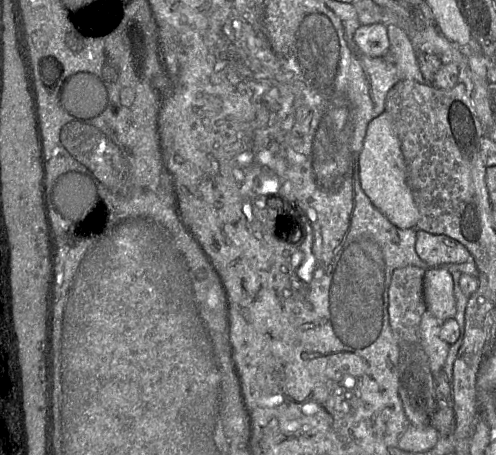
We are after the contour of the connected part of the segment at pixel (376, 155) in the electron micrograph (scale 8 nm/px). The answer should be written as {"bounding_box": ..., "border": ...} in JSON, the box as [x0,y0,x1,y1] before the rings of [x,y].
{"bounding_box":[359,112,420,228],"border":[[[387,112],[381,113],[368,125],[359,155],[359,176],[364,193],[395,227],[416,228],[420,218],[419,210],[407,184],[405,160],[393,129],[391,116]]]}

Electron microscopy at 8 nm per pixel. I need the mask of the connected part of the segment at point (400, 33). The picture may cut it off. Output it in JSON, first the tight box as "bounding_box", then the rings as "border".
{"bounding_box":[386,24,424,82],"border":[[[394,24],[386,25],[390,42],[390,52],[395,58],[403,79],[424,82],[419,68],[416,51],[403,29]]]}

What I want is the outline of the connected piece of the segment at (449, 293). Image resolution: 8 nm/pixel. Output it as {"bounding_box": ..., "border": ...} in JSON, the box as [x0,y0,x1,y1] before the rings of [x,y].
{"bounding_box":[423,268,456,322],"border":[[[444,268],[426,270],[423,280],[424,298],[427,312],[440,322],[453,319],[456,303],[451,273]]]}

